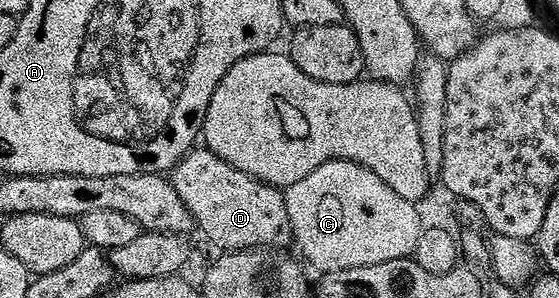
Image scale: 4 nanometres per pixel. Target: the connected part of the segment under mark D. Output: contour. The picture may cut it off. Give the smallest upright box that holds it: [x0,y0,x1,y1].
[169,147,291,251]

